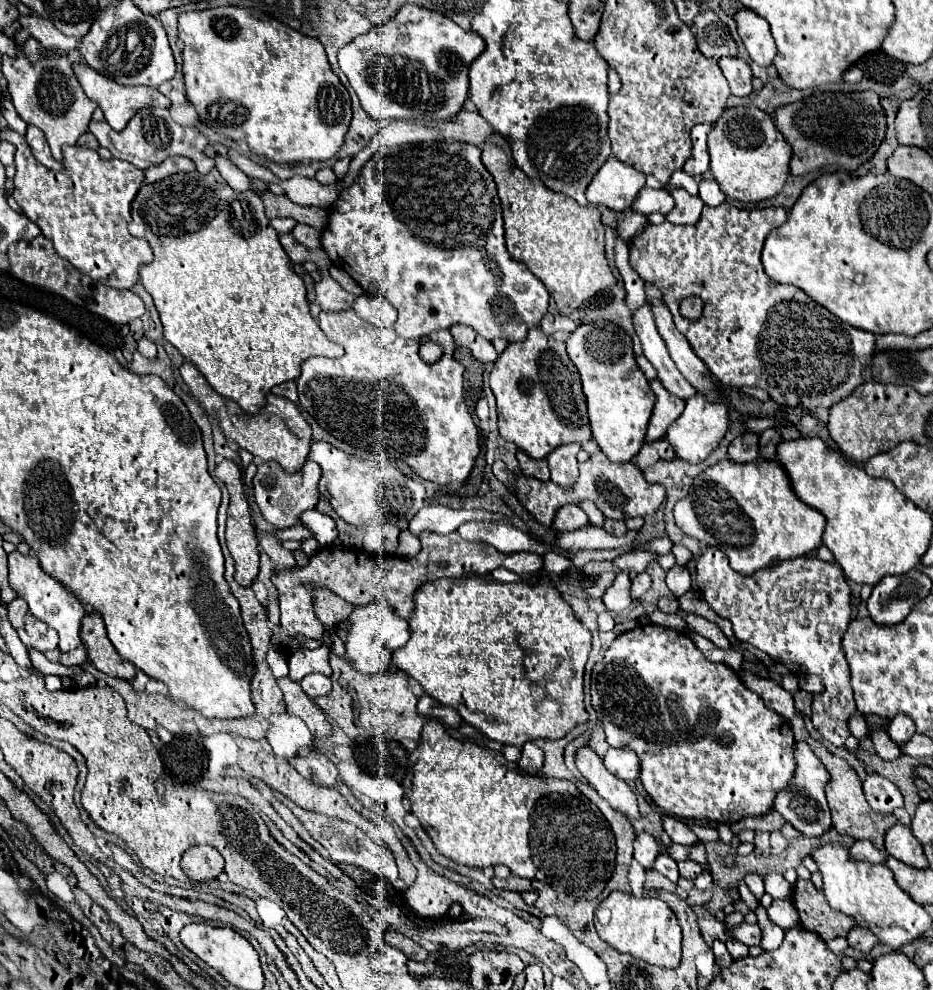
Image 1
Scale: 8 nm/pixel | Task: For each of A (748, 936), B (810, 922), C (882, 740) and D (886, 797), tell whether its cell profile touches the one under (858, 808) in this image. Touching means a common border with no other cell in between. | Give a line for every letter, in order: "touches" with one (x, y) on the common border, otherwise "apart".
A: apart
B: apart
C: apart
D: touches (868, 802)

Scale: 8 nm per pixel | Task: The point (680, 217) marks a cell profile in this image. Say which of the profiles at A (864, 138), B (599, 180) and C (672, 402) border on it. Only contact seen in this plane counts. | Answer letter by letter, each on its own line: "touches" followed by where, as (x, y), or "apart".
A: apart
B: apart
C: apart

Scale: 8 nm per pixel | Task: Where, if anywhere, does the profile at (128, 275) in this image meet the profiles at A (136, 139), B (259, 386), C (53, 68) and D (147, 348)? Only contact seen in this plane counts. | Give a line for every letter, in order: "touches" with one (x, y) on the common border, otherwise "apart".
A: touches (128, 163)
B: touches (139, 237)
C: touches (62, 152)
D: apart

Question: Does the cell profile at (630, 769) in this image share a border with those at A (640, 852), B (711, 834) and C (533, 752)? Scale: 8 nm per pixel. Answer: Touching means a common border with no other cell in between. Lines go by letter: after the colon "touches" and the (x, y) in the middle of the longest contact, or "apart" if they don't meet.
A: apart
B: apart
C: apart

